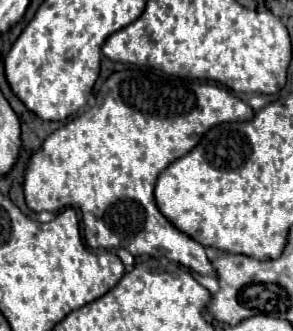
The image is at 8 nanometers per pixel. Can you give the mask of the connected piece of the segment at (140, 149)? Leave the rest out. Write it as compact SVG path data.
M136 68L114 72L98 92L96 106L84 112L80 118L70 120L66 126L52 132L42 148L30 158L24 176L26 204L34 212L62 210L64 206L76 206L84 216L84 240L96 248L126 248L130 254L154 254L160 252L166 258L184 264L186 268L216 278L216 270L206 256L202 244L178 230L156 206L154 186L158 174L174 160L188 154L200 138L216 124L250 120L254 110L234 96L230 90L214 84L194 84L194 80L184 80L168 76L160 70Z

